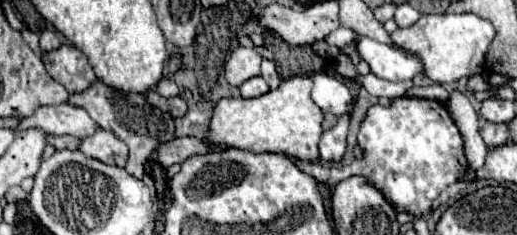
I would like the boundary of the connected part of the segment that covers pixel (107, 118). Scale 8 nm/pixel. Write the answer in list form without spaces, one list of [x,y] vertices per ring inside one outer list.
[[[96,81],[94,85],[90,85],[86,91],[82,93],[74,93],[68,99],[72,105],[80,105],[84,107],[90,117],[102,127],[108,129],[112,133],[116,133],[116,137],[120,137],[126,145],[130,145],[130,161],[128,161],[128,171],[134,171],[134,165],[144,163],[146,159],[152,157],[154,153],[154,143],[168,143],[174,139],[174,119],[170,113],[164,113],[152,105],[146,103],[144,95],[136,95],[136,93],[120,93],[108,85],[104,85],[102,81]]]

